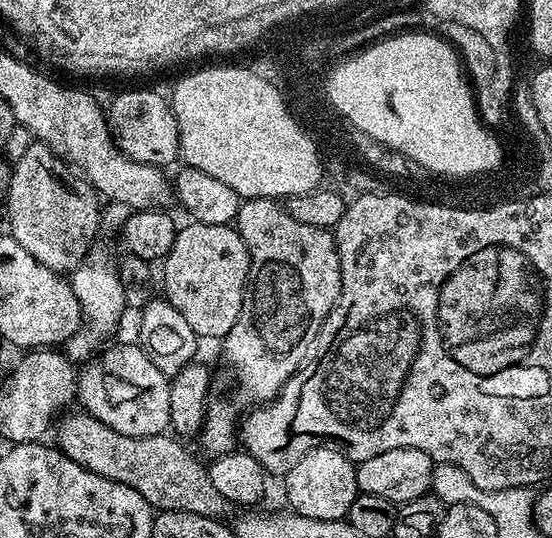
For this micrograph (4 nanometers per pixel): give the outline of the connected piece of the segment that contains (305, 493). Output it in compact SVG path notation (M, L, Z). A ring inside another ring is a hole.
M327 446L305 454L284 476L286 502L291 511L312 520L341 522L352 508L352 500L360 493L356 480L356 466L345 454Z

